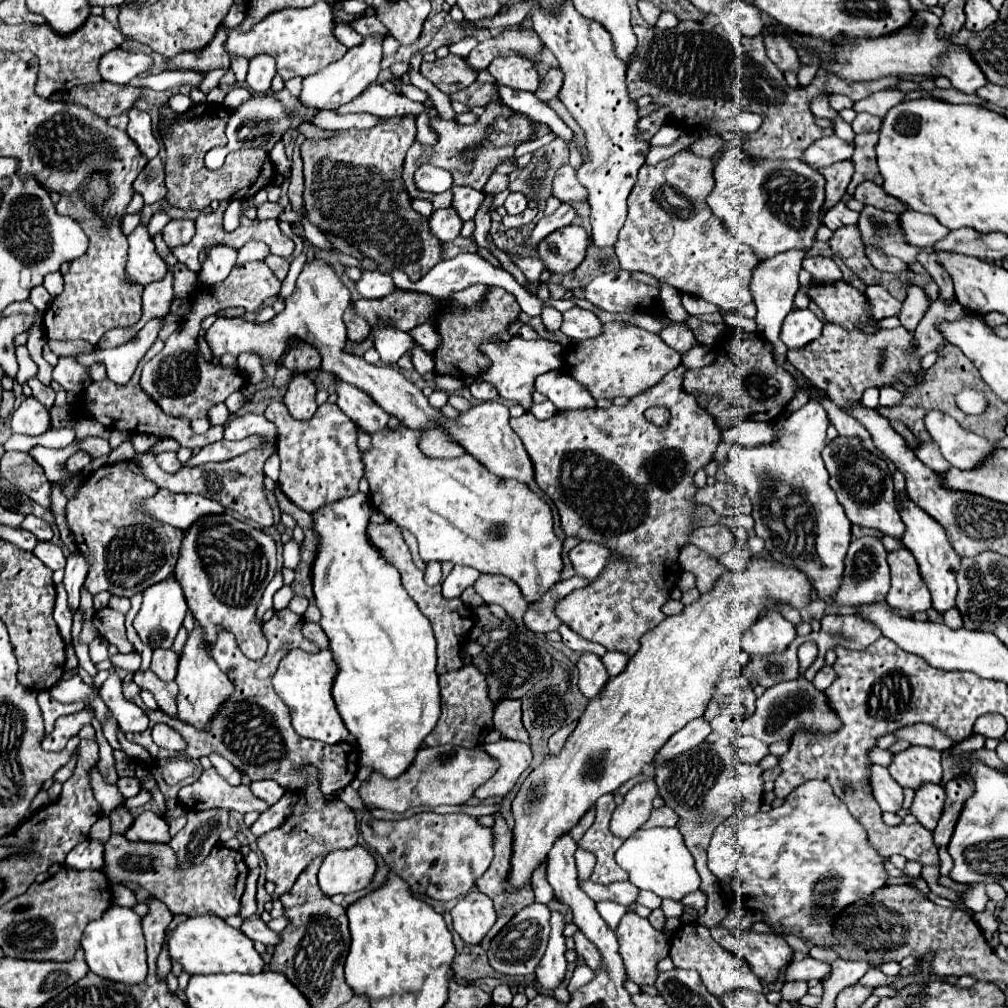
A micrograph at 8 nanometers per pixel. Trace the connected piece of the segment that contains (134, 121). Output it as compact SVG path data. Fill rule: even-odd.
M131 109L129 113L129 125L127 125L127 135L137 143L139 151L147 157L153 159L159 153L159 143L153 137L151 131L151 119L145 111L139 109Z

